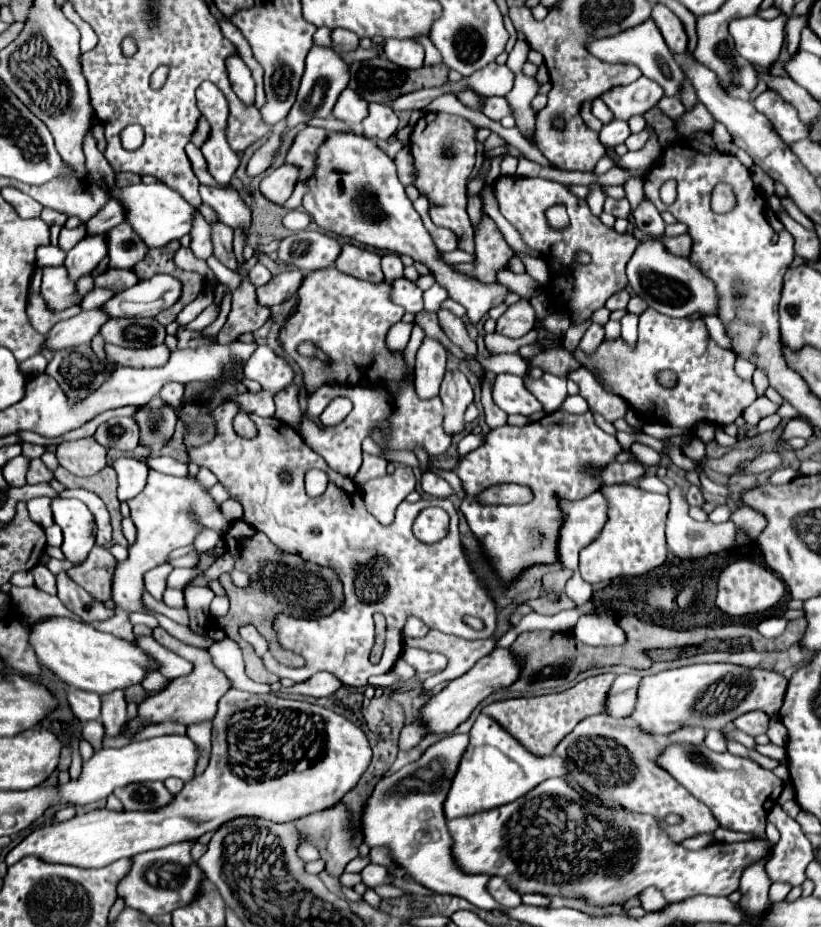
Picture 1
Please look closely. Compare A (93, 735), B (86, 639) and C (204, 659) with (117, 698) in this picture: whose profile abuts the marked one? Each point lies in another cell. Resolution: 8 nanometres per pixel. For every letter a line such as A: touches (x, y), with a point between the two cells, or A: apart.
A: touches (103, 725)
B: touches (114, 690)
C: touches (123, 726)

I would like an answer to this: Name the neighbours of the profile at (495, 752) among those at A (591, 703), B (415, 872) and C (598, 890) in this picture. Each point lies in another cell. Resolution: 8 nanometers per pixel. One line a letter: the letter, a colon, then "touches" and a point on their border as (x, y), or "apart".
A: touches (514, 737)
B: touches (452, 776)
C: touches (507, 803)

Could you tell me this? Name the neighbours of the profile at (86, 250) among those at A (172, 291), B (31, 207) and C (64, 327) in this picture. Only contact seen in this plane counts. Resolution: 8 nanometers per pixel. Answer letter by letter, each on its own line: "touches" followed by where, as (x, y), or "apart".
A: apart
B: apart
C: apart

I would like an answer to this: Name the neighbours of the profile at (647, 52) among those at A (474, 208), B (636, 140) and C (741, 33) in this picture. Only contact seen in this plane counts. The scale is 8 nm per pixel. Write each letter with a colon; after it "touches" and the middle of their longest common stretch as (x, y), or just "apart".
A: apart
B: apart
C: apart

